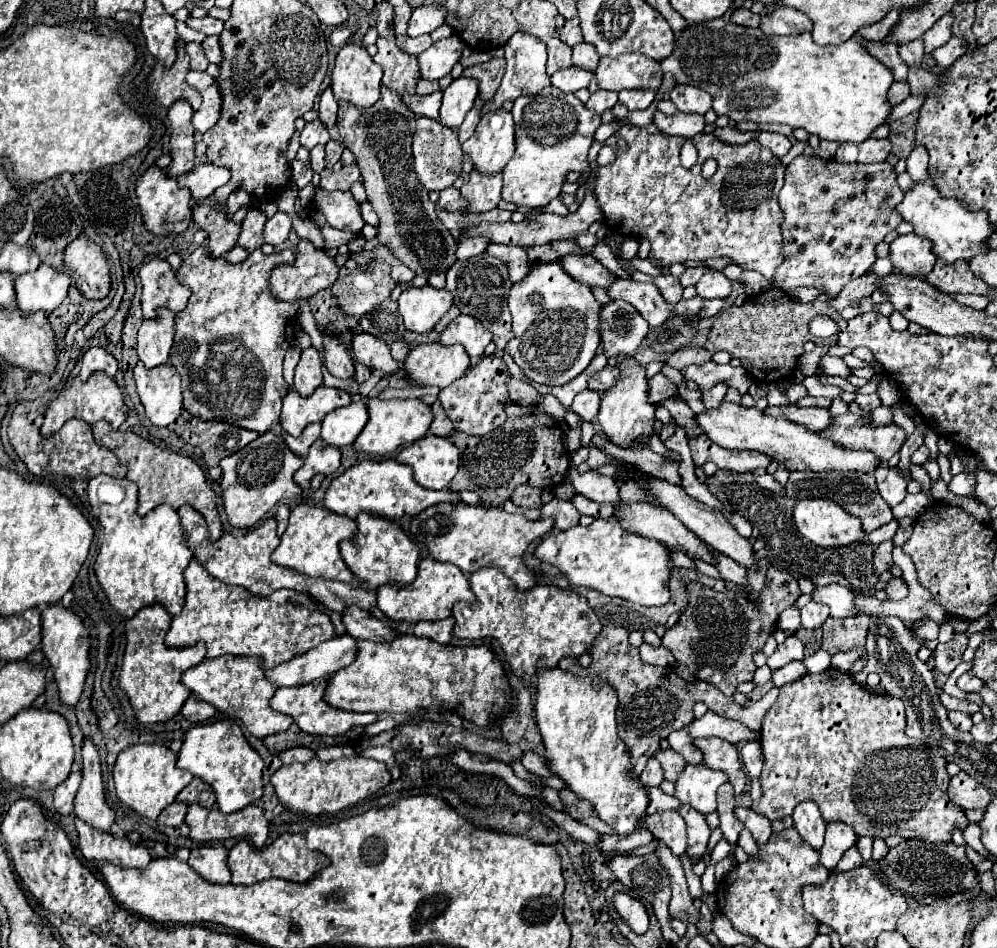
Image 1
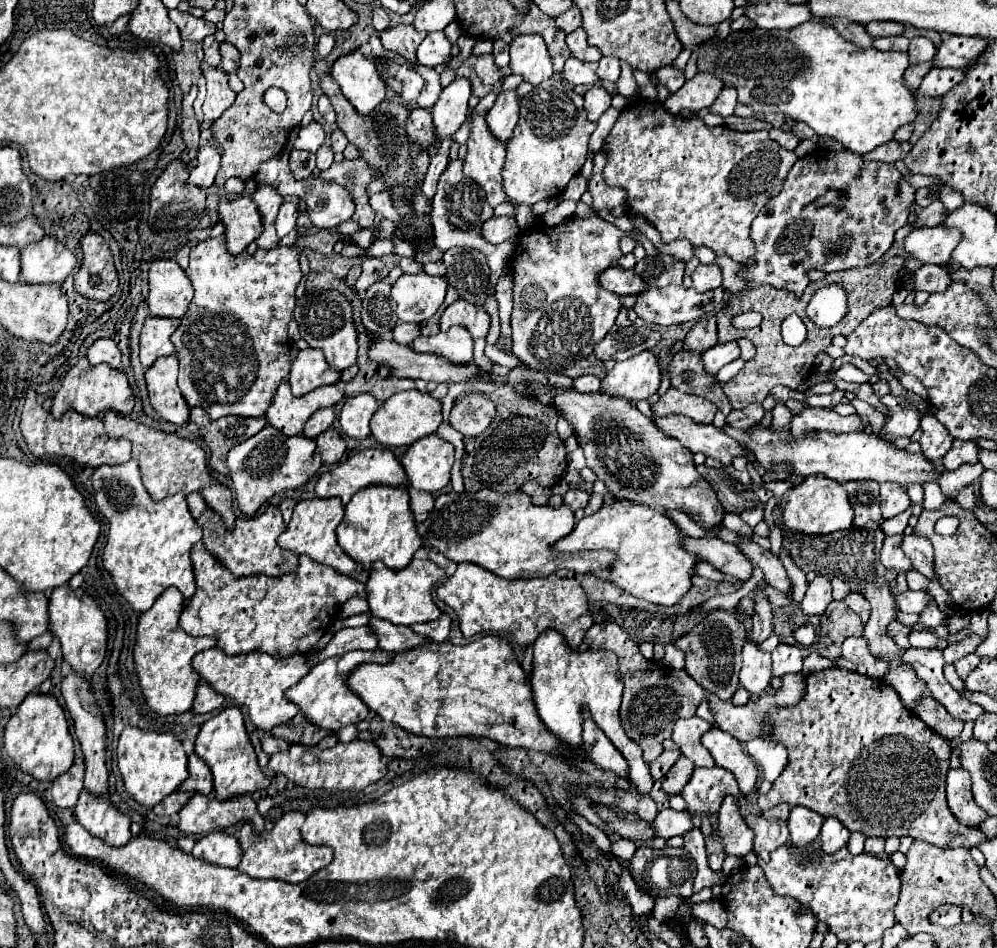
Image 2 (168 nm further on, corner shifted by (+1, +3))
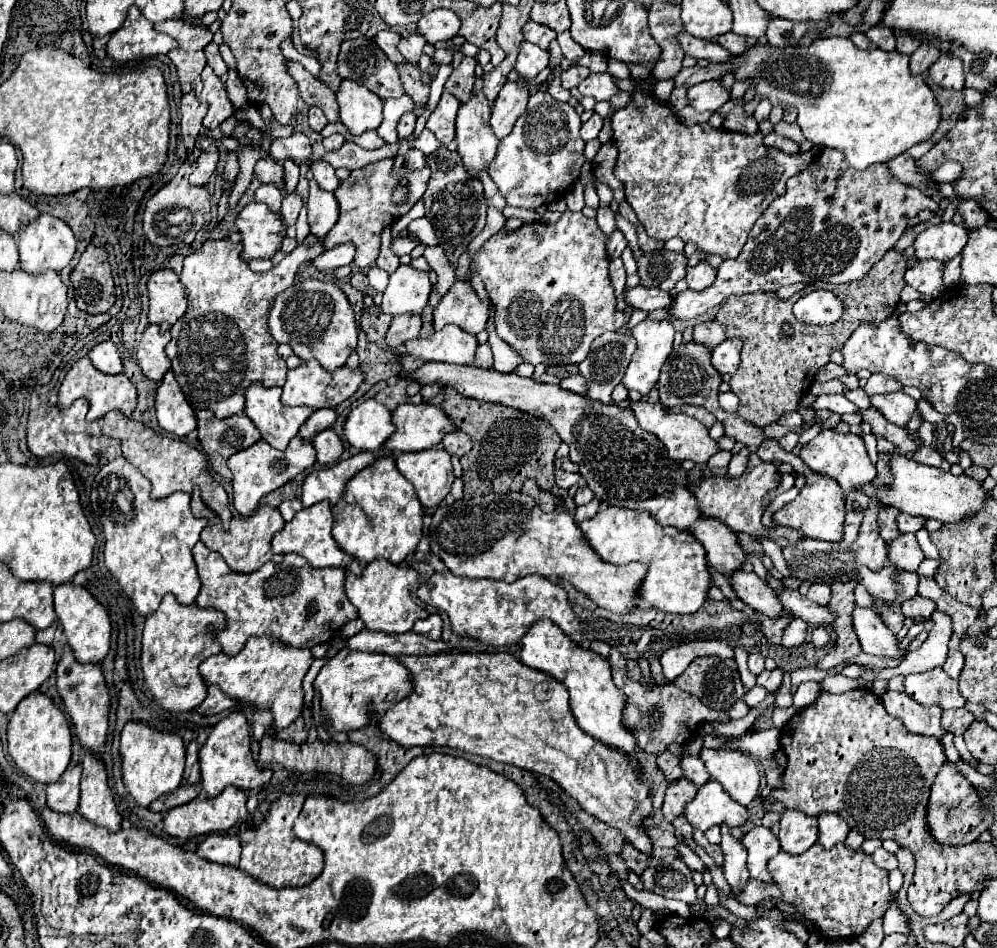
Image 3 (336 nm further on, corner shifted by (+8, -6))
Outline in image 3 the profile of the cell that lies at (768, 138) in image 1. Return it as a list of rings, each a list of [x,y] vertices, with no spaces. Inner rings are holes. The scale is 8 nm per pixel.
[[[767,134],[763,142],[765,142],[767,148],[777,148],[777,150],[787,152],[787,154],[797,154],[799,152],[799,146],[793,140],[789,140],[785,136],[779,136],[779,134]]]

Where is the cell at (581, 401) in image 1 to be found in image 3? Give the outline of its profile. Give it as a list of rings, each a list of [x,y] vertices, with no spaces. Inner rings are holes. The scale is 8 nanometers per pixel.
[[[573,374],[573,376],[561,380],[561,388],[575,392],[575,394],[587,394],[587,380],[581,374]]]

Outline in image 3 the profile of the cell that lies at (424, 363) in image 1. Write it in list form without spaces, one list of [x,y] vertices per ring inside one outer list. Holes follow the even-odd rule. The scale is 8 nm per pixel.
[[[447,324],[443,330],[435,332],[431,338],[415,338],[405,342],[405,350],[421,360],[429,362],[449,362],[449,364],[473,364],[477,340],[473,334]]]

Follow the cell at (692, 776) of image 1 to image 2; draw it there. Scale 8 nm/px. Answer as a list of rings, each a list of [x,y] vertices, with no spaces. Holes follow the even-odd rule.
[[[722,767],[696,769],[682,793],[690,813],[718,813],[724,797],[728,795],[738,801],[740,789],[736,777]]]

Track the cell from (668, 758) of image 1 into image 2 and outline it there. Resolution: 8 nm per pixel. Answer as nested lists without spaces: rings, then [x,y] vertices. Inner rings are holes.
[[[682,755],[680,761],[676,761],[676,765],[662,779],[662,791],[666,795],[680,795],[682,789],[684,789],[684,785],[692,777],[692,771],[694,771],[692,761],[688,761],[688,757]]]

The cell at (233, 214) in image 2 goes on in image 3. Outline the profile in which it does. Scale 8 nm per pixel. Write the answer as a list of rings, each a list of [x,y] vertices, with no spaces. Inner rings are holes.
[[[259,202],[247,204],[239,212],[235,226],[243,236],[241,258],[245,260],[271,258],[285,238],[285,224],[281,222],[281,216]]]

